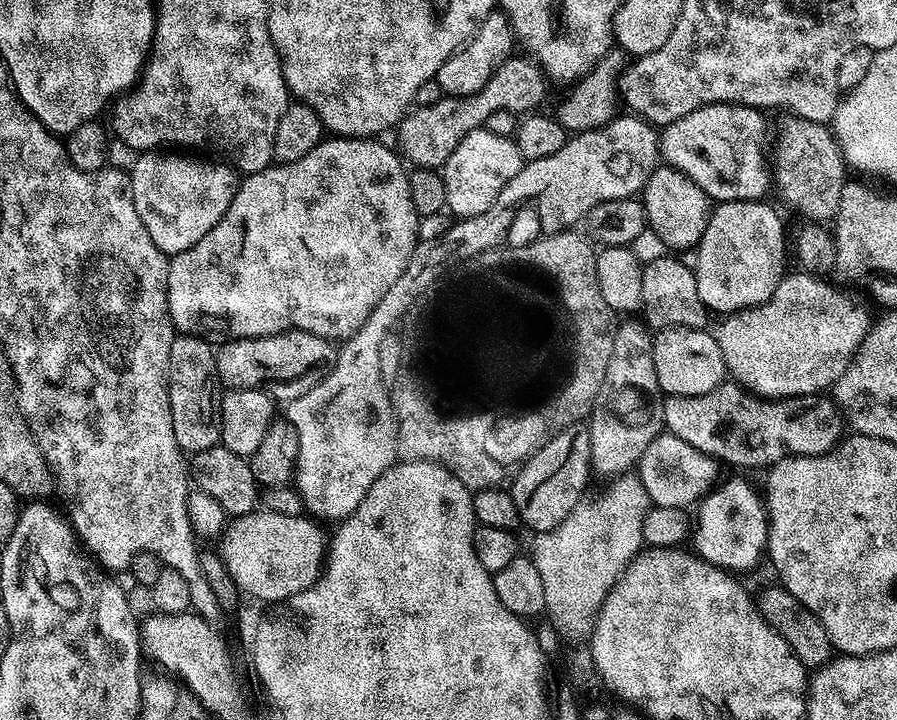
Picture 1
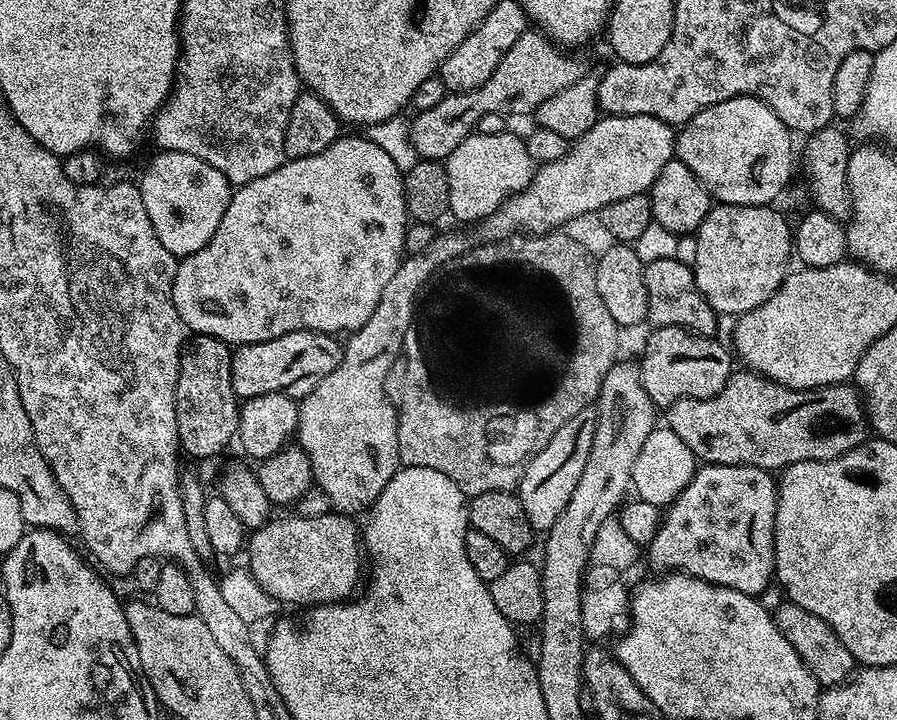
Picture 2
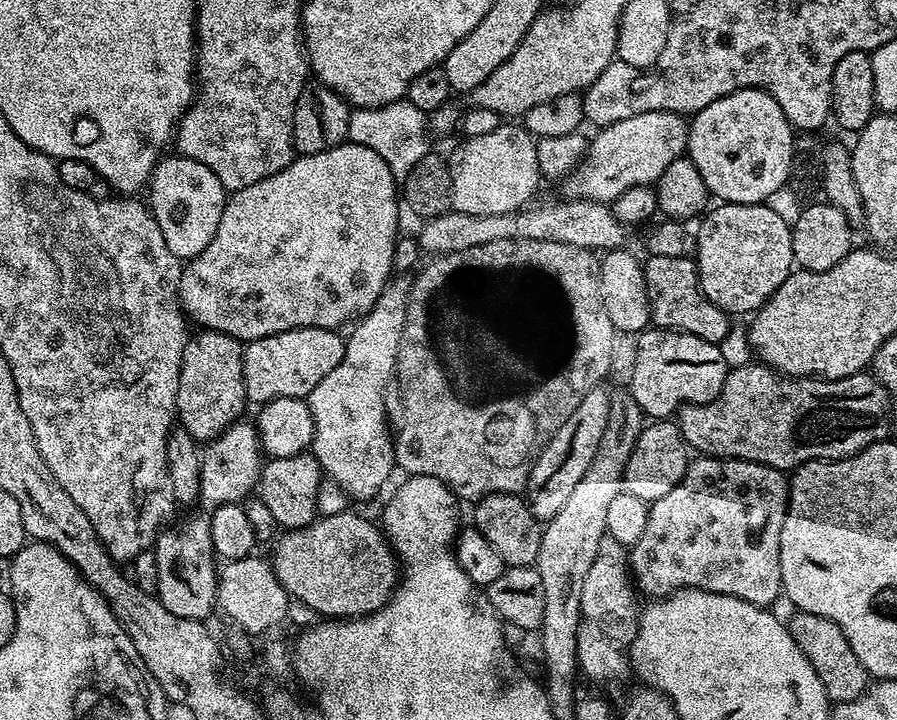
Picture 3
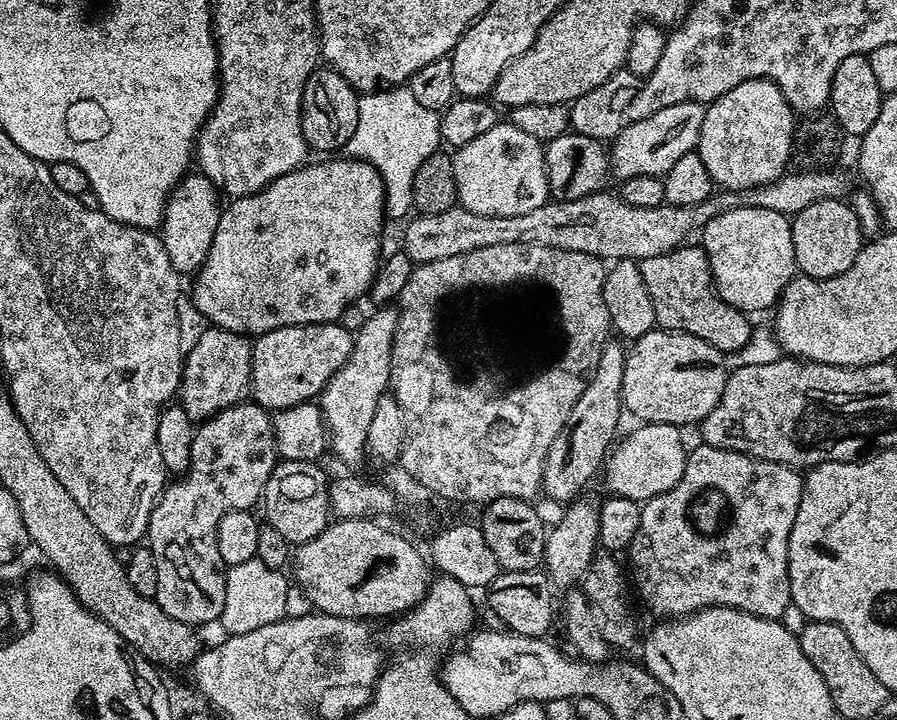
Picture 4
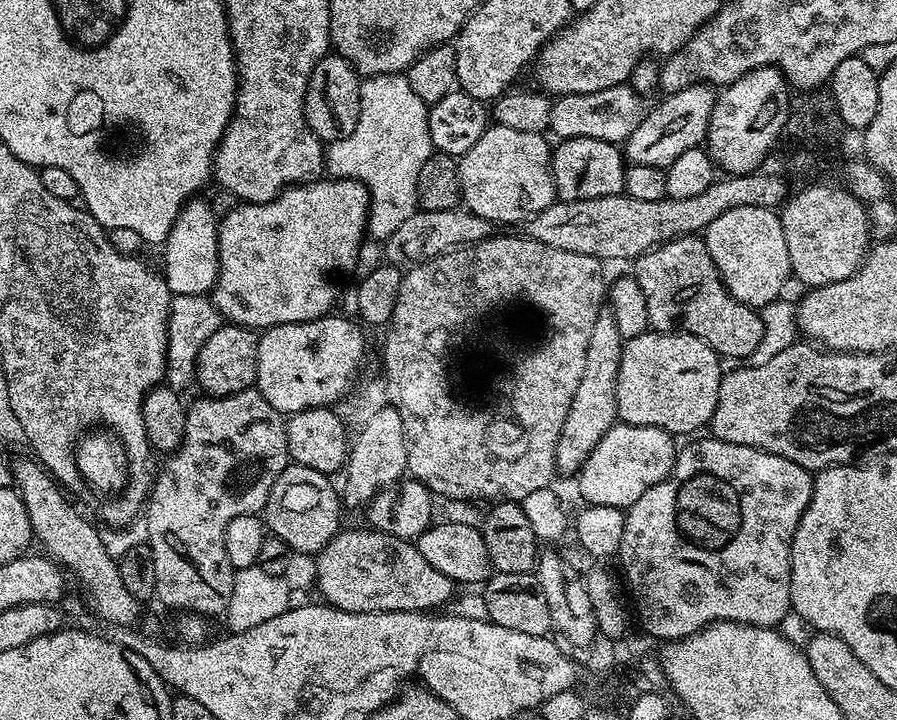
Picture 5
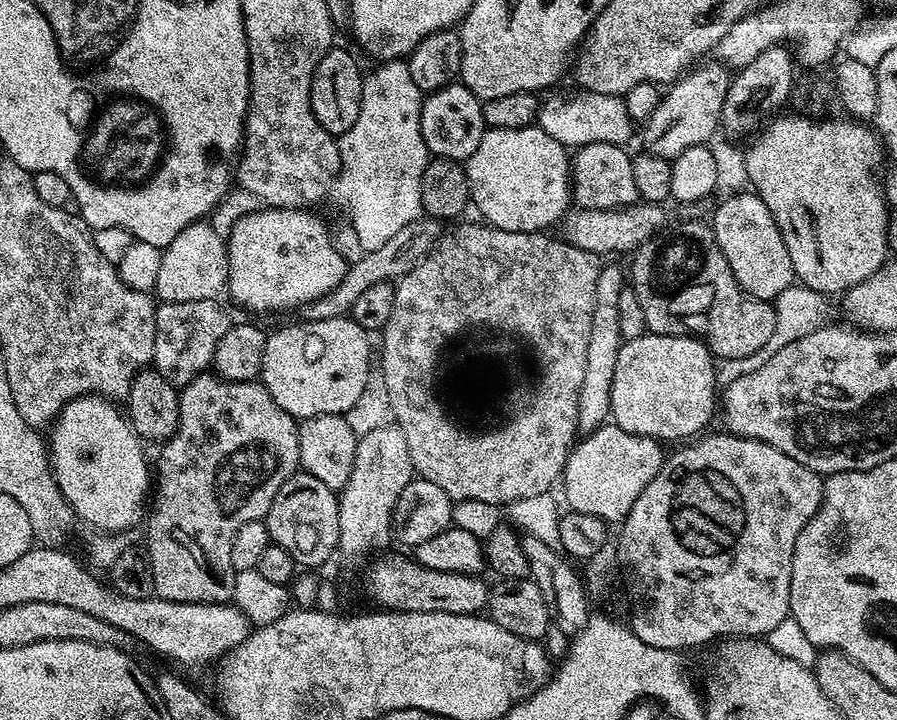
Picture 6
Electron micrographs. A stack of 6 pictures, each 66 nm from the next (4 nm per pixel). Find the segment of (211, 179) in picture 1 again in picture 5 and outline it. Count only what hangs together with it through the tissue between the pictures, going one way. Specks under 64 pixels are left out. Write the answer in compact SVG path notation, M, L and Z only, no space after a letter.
M193 198L184 205L178 214L167 240L162 245L164 268L162 275L168 283L168 289L176 295L203 296L211 293L220 273L218 258L218 217L211 203L204 198Z

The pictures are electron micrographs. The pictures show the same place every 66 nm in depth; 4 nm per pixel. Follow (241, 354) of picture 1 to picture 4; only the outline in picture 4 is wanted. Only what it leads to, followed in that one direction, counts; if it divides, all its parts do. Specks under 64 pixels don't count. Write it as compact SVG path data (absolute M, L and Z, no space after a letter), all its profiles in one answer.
M343 323L299 324L275 328L252 340L252 382L250 396L257 404L269 410L293 408L299 404L315 401L321 390L328 385L330 378L346 362L352 352L353 333L343 328Z

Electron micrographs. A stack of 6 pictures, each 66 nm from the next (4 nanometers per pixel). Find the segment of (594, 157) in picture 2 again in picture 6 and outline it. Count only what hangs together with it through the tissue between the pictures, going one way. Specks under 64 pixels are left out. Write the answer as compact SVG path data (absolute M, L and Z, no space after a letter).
M719 62L701 66L693 67L661 95L658 110L654 110L643 125L643 147L647 151L673 161L678 154L682 154L682 150L709 143L716 128L719 129L732 76L729 69Z

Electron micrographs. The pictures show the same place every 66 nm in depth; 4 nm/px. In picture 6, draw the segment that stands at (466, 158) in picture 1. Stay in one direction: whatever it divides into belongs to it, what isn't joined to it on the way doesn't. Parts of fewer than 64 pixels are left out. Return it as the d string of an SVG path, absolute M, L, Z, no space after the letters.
M538 126L518 130L488 128L482 142L478 142L478 150L470 154L463 167L468 179L471 207L476 207L485 216L481 217L494 228L511 232L544 232L551 229L548 228L551 224L559 225L563 221L574 200L569 149Z

